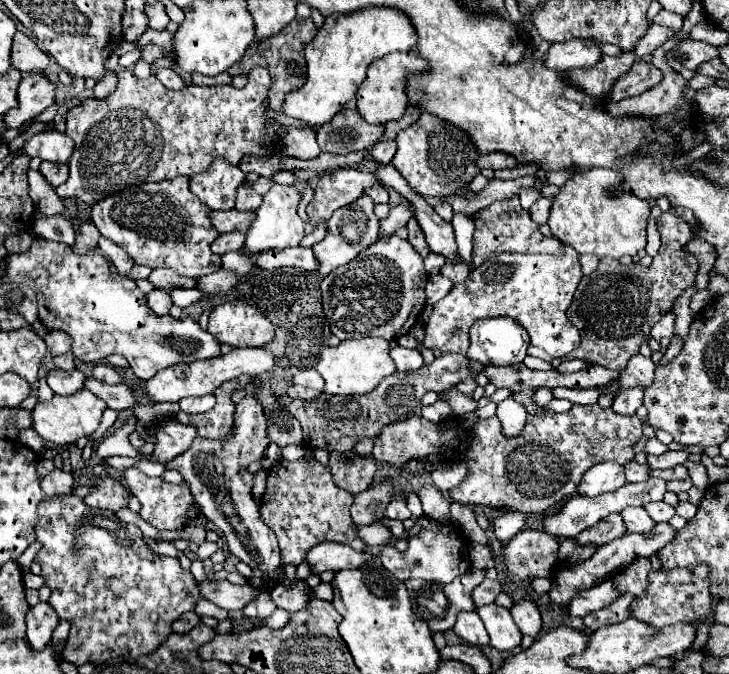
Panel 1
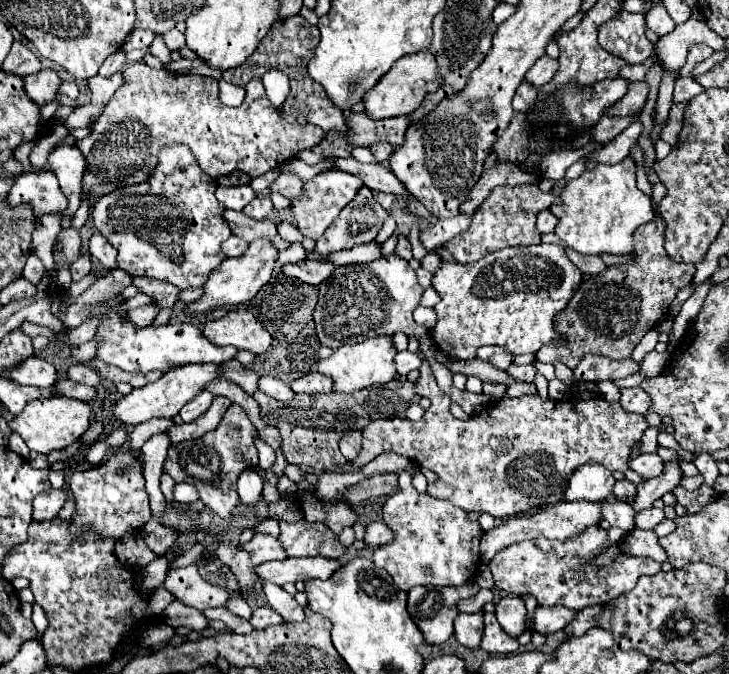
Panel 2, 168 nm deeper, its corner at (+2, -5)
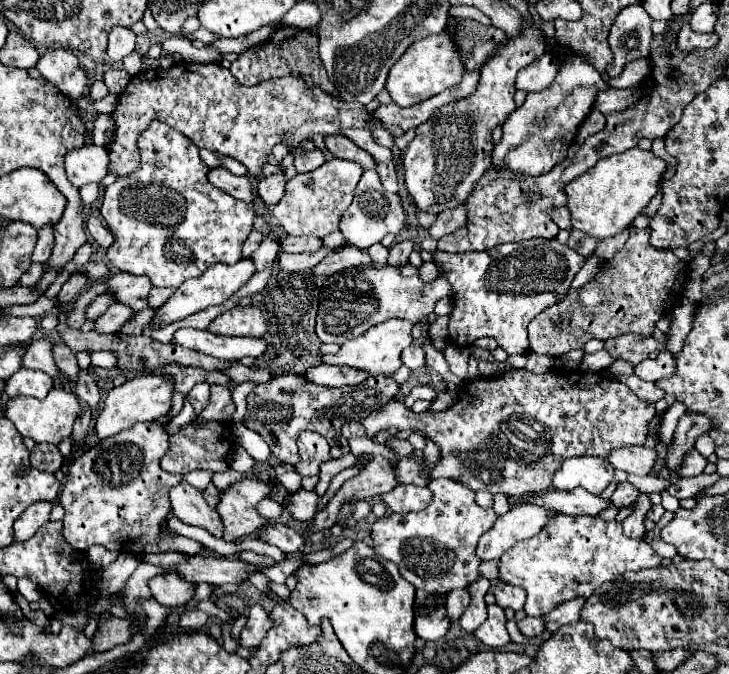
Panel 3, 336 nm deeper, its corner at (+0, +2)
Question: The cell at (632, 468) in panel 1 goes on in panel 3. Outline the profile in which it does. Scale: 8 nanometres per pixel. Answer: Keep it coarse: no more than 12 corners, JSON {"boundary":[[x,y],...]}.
{"boundary":[[618,483],[612,501],[628,507],[640,493],[632,483]]}

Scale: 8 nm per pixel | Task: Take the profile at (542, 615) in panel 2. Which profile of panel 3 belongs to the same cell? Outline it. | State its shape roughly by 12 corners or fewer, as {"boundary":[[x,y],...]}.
{"boundary":[[524,617],[518,623],[528,637],[542,635],[546,621],[542,617]]}

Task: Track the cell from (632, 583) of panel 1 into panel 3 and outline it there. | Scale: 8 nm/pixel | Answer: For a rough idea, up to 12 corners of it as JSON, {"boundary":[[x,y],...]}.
{"boundary":[[558,515],[500,557],[526,615],[660,563],[622,525]]}

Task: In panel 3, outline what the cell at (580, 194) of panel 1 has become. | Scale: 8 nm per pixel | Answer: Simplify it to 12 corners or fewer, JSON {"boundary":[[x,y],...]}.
{"boundary":[[638,147],[566,185],[572,229],[628,229],[666,161]]}

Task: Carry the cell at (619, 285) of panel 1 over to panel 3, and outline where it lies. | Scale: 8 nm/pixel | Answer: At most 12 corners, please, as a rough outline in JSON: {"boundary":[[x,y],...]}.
{"boundary":[[630,227],[596,277],[530,325],[530,351],[650,337],[686,263]]}

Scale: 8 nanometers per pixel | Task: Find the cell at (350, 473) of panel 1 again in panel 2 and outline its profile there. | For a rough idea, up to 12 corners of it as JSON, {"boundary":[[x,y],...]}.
{"boundary":[[398,474],[370,476],[348,490],[350,504],[390,496]]}

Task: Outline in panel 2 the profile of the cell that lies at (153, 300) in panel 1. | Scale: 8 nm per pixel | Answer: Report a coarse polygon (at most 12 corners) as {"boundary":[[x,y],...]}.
{"boundary":[[140,306],[126,312],[134,326],[150,326],[160,308]]}

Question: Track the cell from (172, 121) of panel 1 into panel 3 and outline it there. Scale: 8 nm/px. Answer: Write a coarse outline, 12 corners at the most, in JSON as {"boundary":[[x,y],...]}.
{"boundary":[[220,63],[128,81],[108,173],[154,119],[258,177],[272,147],[374,127],[298,77],[246,87]]}

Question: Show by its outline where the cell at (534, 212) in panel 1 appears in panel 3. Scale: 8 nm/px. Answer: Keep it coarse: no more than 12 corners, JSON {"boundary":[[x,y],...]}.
{"boundary":[[566,207],[552,211],[552,221],[560,229],[570,229],[570,213]]}

